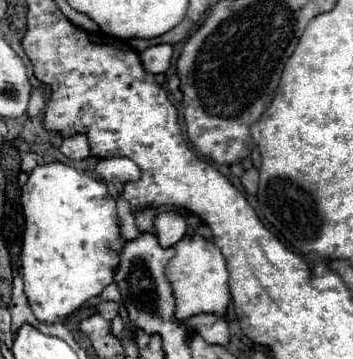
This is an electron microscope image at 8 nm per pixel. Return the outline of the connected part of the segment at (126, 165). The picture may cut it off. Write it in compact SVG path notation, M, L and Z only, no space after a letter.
M108 157L108 159L102 159L96 165L96 171L98 171L100 179L106 185L118 187L118 193L122 191L124 183L136 181L142 175L140 167L132 159L128 159L128 157Z

